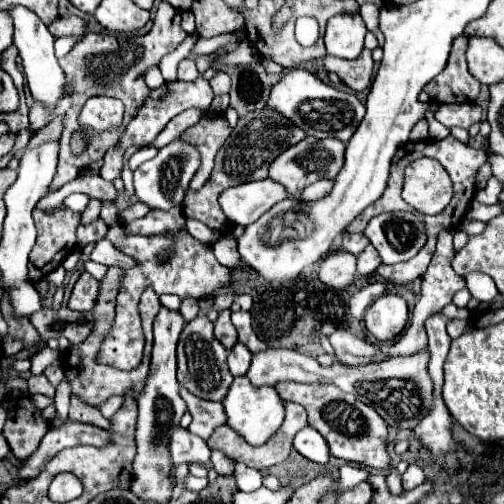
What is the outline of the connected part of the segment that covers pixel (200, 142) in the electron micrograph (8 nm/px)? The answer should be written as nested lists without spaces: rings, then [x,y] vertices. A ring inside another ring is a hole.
[[[210,112],[204,114],[198,124],[184,130],[180,138],[188,140],[200,152],[200,168],[190,182],[190,190],[198,190],[204,182],[207,182],[214,166],[214,156],[222,148],[230,132],[232,128],[228,120],[222,114],[210,114]]]

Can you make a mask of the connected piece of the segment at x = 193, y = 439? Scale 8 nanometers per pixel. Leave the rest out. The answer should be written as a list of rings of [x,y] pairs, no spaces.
[[[176,428],[170,442],[174,464],[206,464],[210,460],[208,444],[184,428]]]

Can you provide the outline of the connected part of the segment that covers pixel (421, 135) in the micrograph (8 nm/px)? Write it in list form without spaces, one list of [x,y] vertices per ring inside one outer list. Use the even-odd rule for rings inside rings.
[[[418,120],[414,124],[414,130],[410,132],[409,140],[411,142],[420,142],[420,140],[426,140],[428,138],[428,122],[426,120]]]

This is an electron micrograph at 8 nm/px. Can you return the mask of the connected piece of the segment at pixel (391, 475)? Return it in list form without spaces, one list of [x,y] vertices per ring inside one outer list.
[[[390,470],[386,476],[388,488],[392,494],[402,494],[402,480],[400,480],[400,472],[398,470]]]

